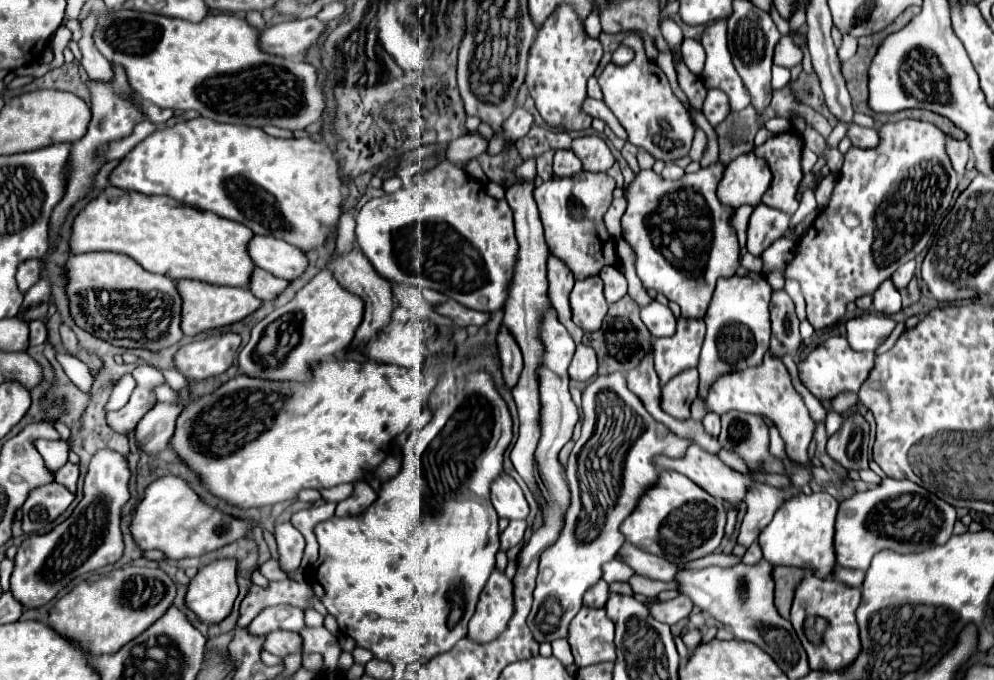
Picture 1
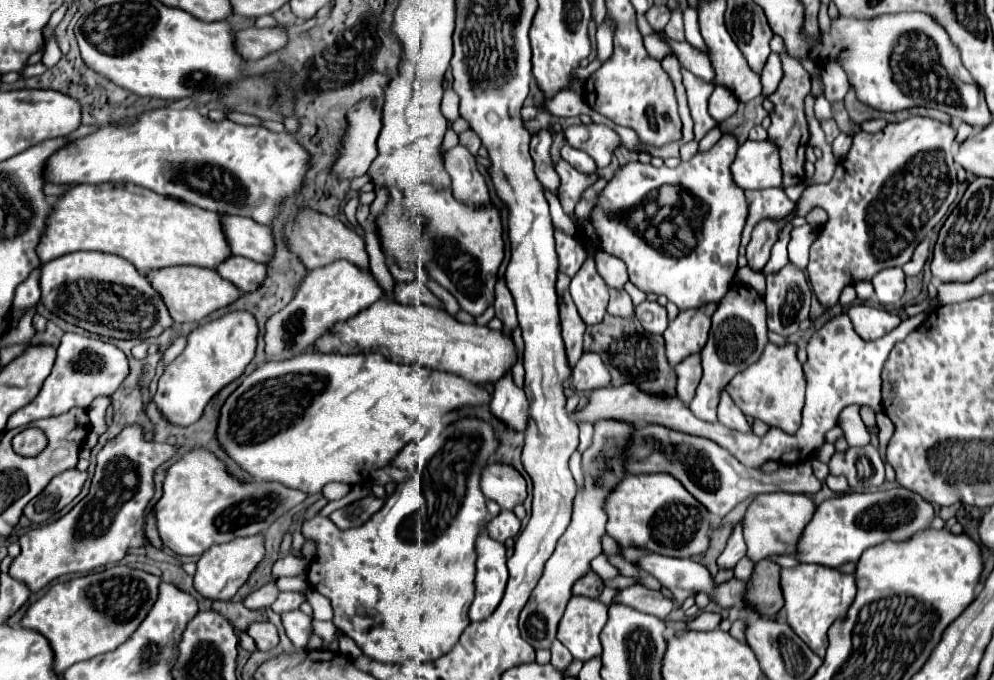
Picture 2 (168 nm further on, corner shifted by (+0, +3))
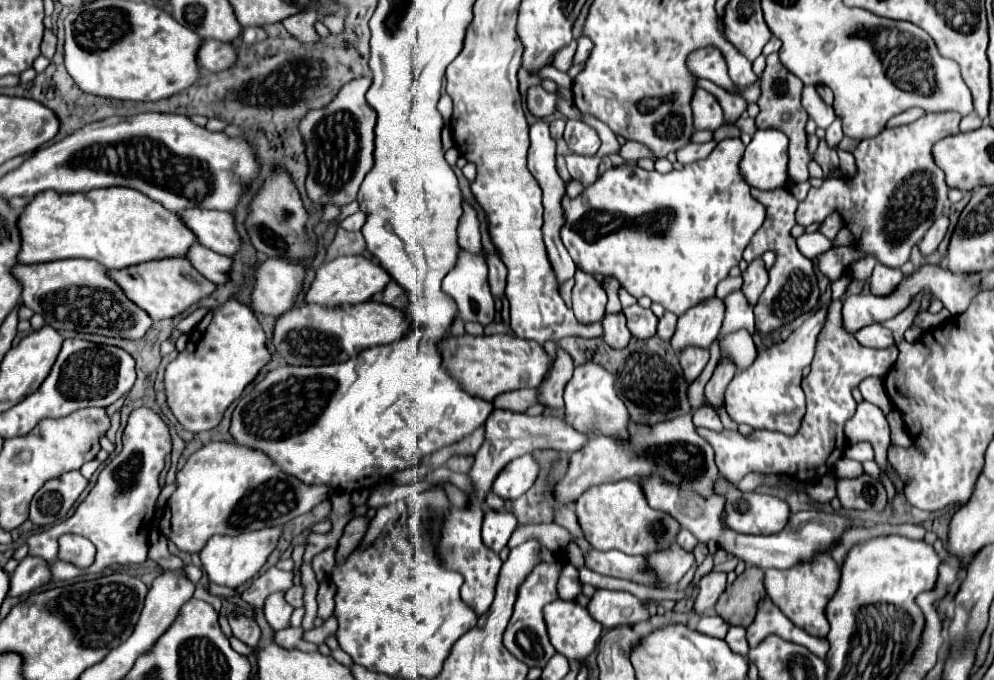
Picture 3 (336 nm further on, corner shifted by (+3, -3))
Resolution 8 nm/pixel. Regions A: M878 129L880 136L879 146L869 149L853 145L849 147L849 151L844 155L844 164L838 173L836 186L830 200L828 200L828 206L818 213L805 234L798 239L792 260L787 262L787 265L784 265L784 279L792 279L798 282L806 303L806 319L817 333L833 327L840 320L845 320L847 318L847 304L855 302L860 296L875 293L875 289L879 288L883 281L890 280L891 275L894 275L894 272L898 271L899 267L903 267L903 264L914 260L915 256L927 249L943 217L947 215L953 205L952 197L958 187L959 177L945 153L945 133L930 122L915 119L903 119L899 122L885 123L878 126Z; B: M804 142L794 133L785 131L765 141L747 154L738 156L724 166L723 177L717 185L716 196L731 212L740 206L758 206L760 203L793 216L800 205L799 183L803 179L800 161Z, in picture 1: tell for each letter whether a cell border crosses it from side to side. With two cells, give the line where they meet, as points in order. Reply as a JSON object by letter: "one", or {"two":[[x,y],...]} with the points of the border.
{"A":"one","B":{"two":[[754,151],[767,164],[771,175],[770,184],[760,197],[761,202]]}}

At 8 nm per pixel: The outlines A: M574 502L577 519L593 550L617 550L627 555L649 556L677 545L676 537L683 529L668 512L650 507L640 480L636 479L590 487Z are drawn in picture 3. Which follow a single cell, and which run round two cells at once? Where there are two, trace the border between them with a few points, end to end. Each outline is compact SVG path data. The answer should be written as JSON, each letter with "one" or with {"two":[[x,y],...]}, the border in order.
{"A":"one"}

